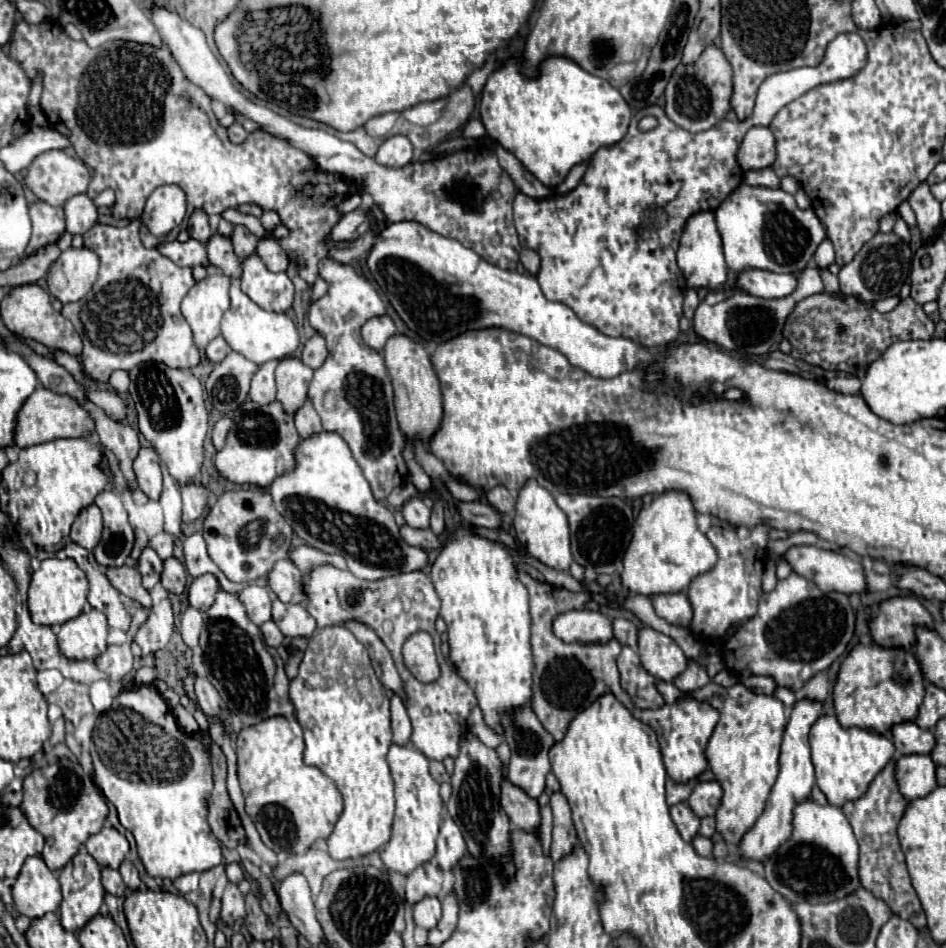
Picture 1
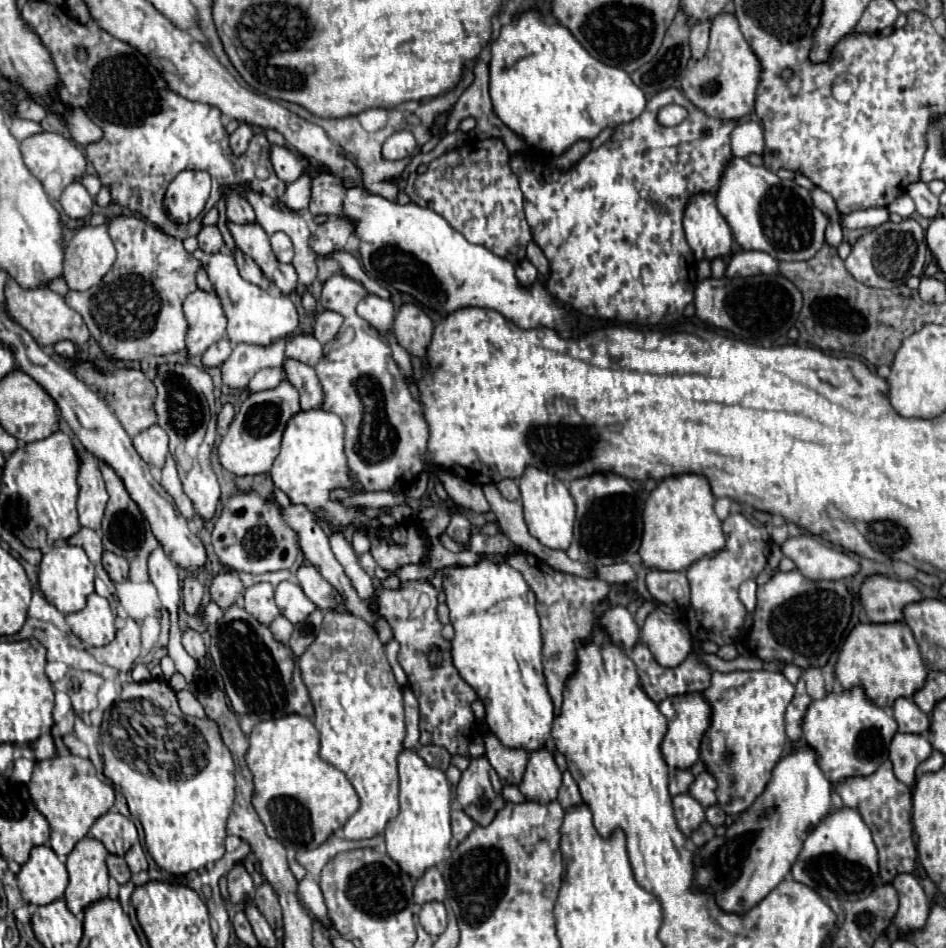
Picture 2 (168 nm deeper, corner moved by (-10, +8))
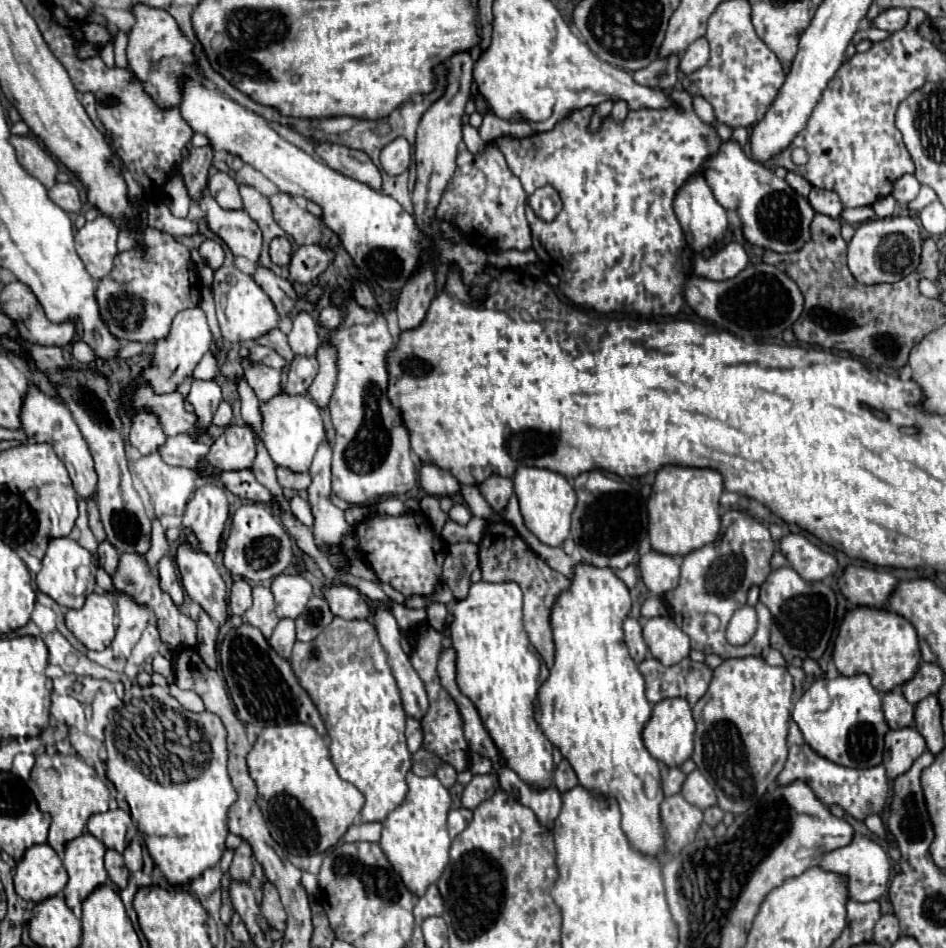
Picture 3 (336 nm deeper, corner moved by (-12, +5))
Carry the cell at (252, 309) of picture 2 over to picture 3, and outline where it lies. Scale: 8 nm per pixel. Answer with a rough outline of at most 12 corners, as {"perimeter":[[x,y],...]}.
{"perimeter":[[235,265],[215,271],[221,335],[253,343],[279,327],[273,301]]}

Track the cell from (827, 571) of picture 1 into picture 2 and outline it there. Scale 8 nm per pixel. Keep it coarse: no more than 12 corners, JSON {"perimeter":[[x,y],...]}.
{"perimeter":[[809,534],[787,538],[781,552],[809,580],[853,576],[851,556]]}

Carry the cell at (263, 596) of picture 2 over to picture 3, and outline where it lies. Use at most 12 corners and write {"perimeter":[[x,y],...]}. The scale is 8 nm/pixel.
{"perimeter":[[253,587],[247,623],[269,637],[279,623],[273,593]]}

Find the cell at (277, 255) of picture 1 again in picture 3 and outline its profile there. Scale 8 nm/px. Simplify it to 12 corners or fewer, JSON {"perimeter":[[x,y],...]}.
{"perimeter":[[275,237],[269,245],[271,261],[279,267],[291,261],[287,237]]}

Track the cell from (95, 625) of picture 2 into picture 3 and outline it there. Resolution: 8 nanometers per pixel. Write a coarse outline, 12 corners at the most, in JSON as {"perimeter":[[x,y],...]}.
{"perimeter":[[91,593],[65,623],[87,649],[103,651],[115,635],[115,607]]}

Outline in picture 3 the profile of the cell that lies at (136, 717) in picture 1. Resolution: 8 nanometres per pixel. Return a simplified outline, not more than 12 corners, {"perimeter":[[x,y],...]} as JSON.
{"perimeter":[[159,685],[109,715],[107,777],[171,885],[215,867],[227,731]]}

